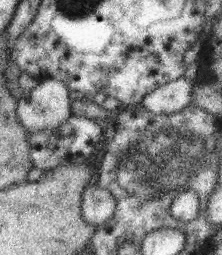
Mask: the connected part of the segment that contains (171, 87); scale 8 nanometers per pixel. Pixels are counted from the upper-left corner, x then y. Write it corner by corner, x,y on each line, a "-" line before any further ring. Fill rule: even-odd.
199,76
193,81
187,81
185,77
170,80
148,92
137,106
149,110
153,115
179,112
189,105
191,88
200,81

